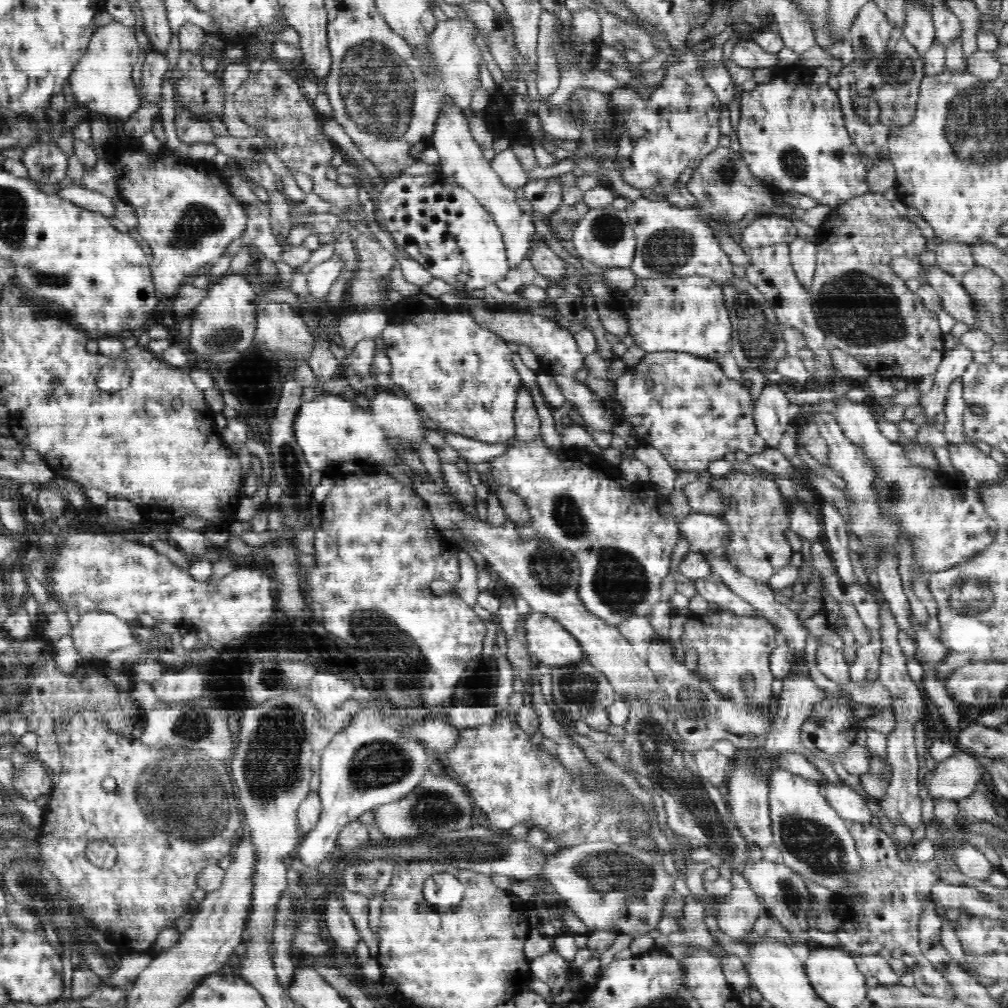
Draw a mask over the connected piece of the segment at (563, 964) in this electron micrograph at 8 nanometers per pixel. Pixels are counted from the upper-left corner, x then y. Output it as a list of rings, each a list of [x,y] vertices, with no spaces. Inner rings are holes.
[[[548,952],[548,954],[538,956],[538,958],[532,960],[532,974],[538,980],[546,982],[550,986],[552,994],[558,996],[562,986],[568,980],[568,962],[560,954]]]

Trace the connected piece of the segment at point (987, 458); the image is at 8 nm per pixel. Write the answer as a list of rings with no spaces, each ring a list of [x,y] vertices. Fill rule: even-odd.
[[[947,444],[954,468],[963,478],[979,480],[982,485],[989,486],[998,482],[1002,476],[1002,469],[981,445]]]

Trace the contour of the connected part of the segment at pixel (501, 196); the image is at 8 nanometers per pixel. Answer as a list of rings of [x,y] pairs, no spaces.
[[[446,106],[442,116],[438,118],[436,130],[433,132],[433,147],[440,155],[440,165],[442,165],[441,173],[446,177],[450,177],[458,185],[469,190],[474,197],[485,206],[486,211],[497,222],[498,229],[505,238],[506,255],[509,258],[509,267],[520,266],[522,261],[526,259],[530,250],[530,244],[536,237],[536,229],[534,226],[535,217],[532,218],[525,210],[522,210],[517,196],[519,193],[514,192],[498,174],[494,173],[490,167],[490,161],[484,159],[482,149],[474,140],[470,132],[469,120],[466,119],[462,110],[455,106]]]

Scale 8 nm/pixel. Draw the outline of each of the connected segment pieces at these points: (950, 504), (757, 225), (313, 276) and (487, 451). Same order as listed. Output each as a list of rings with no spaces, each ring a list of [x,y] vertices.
[[[846,397],[834,400],[838,405],[833,415],[837,423],[846,428],[849,440],[870,444],[870,452],[882,460],[882,504],[878,504],[879,513],[897,520],[898,540],[904,538],[912,542],[912,552],[916,552],[916,557],[926,569],[937,573],[966,563],[993,543],[997,522],[986,512],[985,504],[974,490],[960,482],[956,490],[946,474],[940,476],[940,470],[908,464],[904,448],[882,435],[874,413],[866,404],[852,402]]]
[[[759,217],[742,230],[739,246],[743,251],[776,244],[789,246],[799,236],[800,234],[792,221],[786,220],[784,217]]]
[[[336,254],[333,255],[330,260],[315,265],[307,274],[308,292],[316,300],[316,303],[325,301],[330,287],[342,272],[344,261]]]
[[[445,432],[444,438],[448,446],[456,449],[460,454],[460,458],[463,458],[470,464],[490,462],[490,460],[502,456],[510,444],[514,443],[513,440],[506,442],[482,442],[451,432]]]

